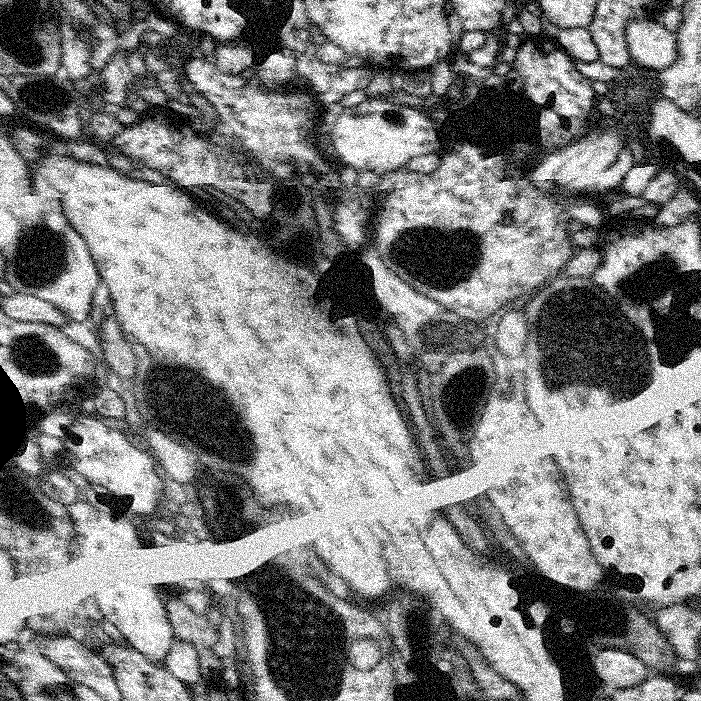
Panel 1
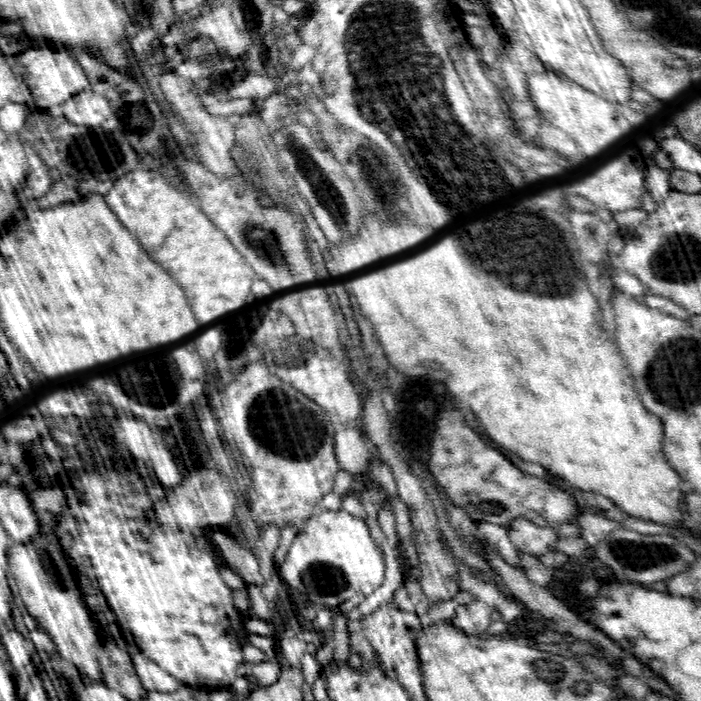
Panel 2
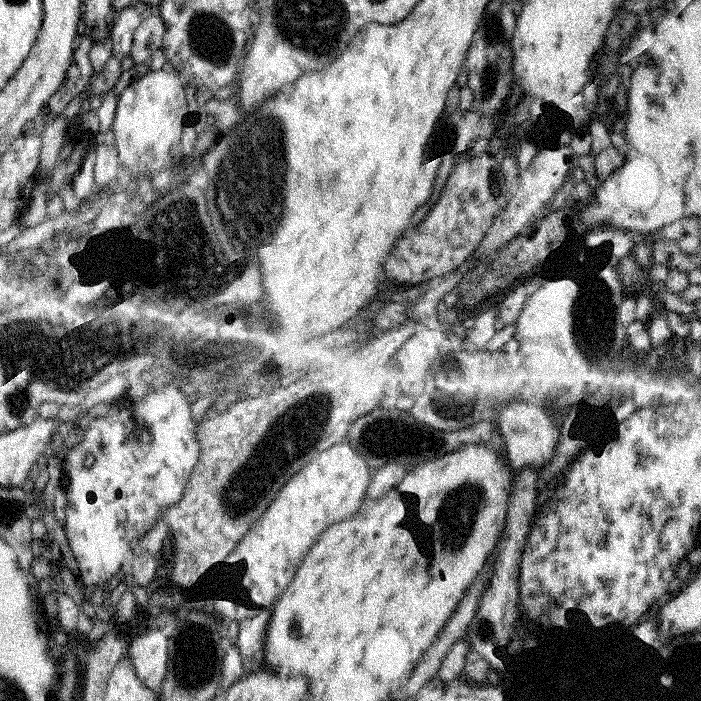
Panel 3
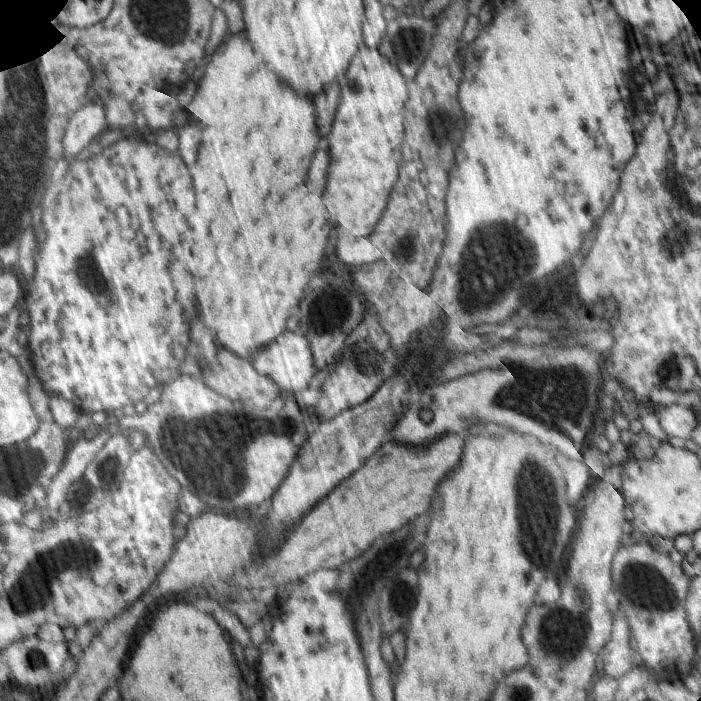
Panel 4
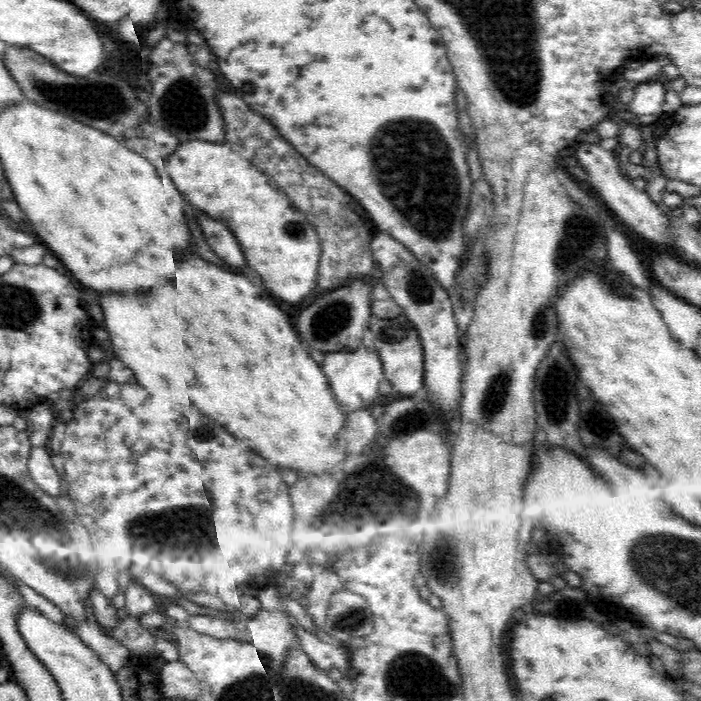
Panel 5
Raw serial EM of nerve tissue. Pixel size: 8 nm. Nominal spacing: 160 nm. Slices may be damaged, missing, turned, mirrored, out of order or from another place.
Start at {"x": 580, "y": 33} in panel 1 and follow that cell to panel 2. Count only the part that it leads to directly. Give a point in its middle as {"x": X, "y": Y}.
{"x": 152, "y": 677}

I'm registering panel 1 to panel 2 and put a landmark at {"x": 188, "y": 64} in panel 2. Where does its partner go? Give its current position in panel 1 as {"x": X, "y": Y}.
{"x": 501, "y": 699}

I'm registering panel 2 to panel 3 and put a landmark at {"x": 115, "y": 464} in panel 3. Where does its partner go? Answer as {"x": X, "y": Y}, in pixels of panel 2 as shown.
{"x": 271, "y": 74}

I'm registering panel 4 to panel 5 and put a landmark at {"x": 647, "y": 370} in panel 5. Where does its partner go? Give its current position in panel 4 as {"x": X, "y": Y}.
{"x": 489, "y": 595}

